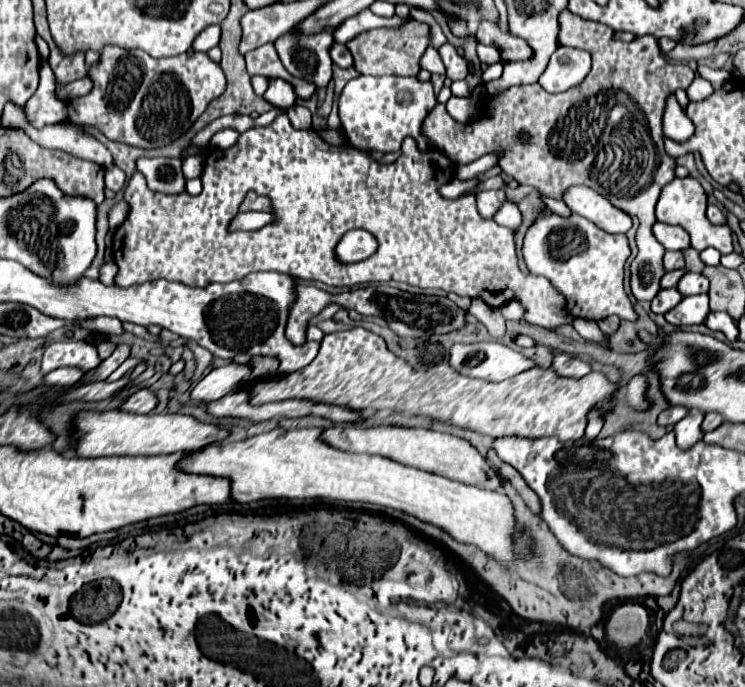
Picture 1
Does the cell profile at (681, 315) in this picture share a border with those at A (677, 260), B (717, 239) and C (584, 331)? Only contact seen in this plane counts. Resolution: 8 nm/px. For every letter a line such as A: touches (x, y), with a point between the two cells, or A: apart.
A: apart
B: apart
C: apart

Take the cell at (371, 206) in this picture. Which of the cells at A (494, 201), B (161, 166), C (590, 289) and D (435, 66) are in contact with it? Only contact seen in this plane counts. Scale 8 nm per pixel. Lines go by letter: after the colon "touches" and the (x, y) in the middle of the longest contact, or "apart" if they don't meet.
A: touches (477, 208)
B: touches (156, 191)
C: touches (557, 292)
D: apart

